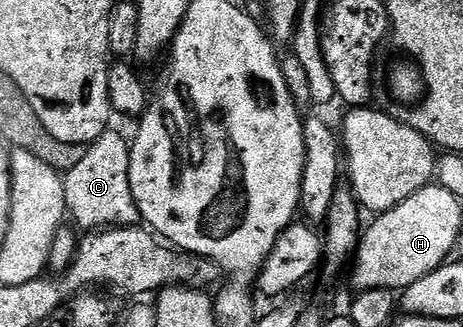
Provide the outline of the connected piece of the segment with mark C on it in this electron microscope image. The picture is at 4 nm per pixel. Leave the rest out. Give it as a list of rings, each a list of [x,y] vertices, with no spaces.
[[[106,130],[93,142],[83,160],[64,177],[64,200],[68,215],[91,232],[98,229],[134,226],[140,223],[138,205],[130,186],[130,143],[118,134]]]

